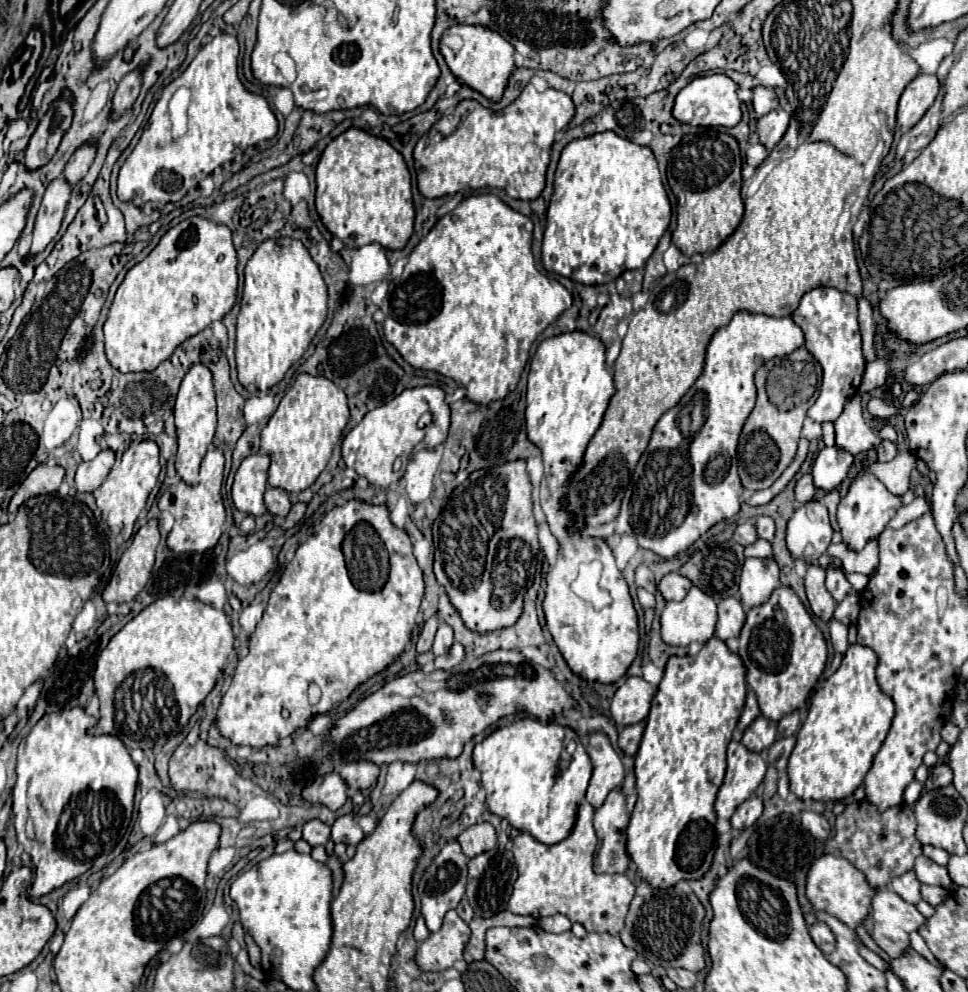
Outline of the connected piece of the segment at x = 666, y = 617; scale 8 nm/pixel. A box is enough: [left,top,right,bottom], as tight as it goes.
[662,587,716,647]

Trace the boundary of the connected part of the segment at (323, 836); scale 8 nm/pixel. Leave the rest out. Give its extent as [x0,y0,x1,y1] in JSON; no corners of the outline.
[302,819,330,847]

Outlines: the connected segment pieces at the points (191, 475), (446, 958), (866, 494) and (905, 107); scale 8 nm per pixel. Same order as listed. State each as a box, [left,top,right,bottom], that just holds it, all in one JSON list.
[[176,363,216,485],[414,911,468,973],[838,461,902,551],[898,75,938,129]]

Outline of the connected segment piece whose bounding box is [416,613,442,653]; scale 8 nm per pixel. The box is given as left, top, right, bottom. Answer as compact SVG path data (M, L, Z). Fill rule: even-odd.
M438 613L432 615L432 617L424 623L424 629L422 629L420 639L418 639L418 645L416 645L418 653L424 653L424 651L430 651L430 649L432 649L432 641L434 641L434 635L436 635L436 629L438 629L440 623L442 623L442 621L440 621Z

